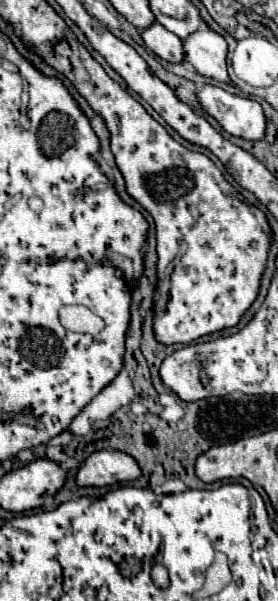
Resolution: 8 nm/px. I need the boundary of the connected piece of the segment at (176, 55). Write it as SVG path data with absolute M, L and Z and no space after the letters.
M152 23L150 27L140 31L140 37L148 49L152 49L160 59L172 61L172 63L184 63L184 51L182 41L168 29L164 29L158 23Z

